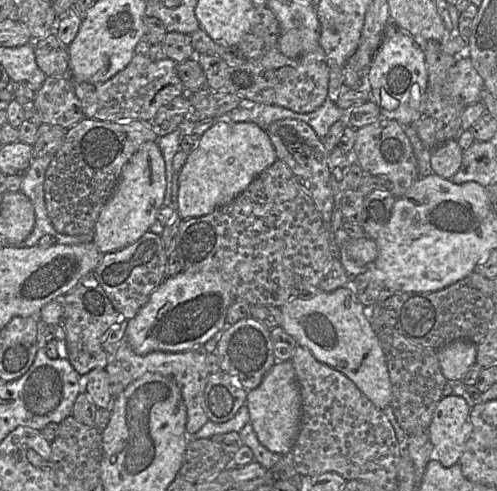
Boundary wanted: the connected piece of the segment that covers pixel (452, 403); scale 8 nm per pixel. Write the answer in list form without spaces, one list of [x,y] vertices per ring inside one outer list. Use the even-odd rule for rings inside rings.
[[[457,395],[443,397],[428,429],[438,461],[446,468],[459,462],[470,432],[470,411],[466,400]]]

